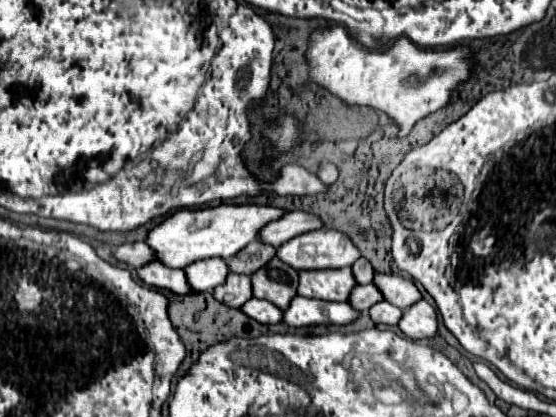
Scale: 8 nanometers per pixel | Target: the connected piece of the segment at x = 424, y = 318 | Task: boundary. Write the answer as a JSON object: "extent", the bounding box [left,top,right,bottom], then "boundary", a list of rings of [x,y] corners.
{"extent":[399,301,437,341],"boundary":[[[419,301],[409,311],[403,313],[399,321],[399,329],[405,333],[405,337],[419,341],[419,339],[431,339],[437,335],[437,313],[427,301]]]}

